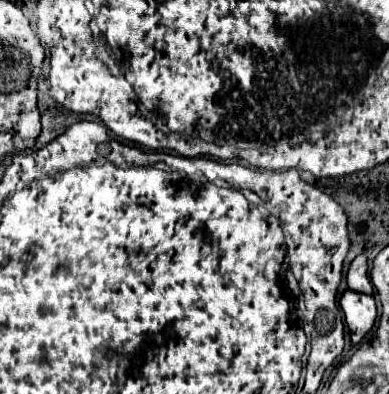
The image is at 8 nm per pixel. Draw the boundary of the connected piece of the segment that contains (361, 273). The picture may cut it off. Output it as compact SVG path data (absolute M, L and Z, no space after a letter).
M361 254L357 256L347 272L347 286L353 292L363 292L363 294L373 294L373 284L369 280L369 266L367 258Z

